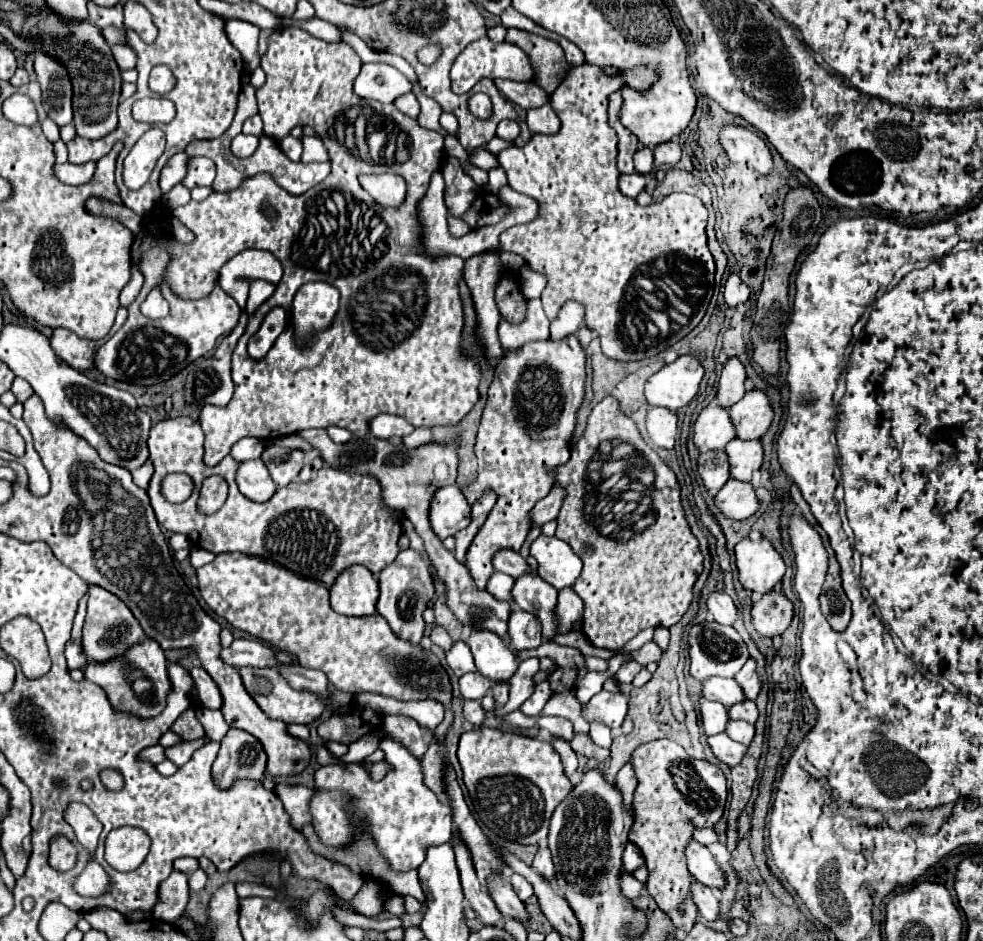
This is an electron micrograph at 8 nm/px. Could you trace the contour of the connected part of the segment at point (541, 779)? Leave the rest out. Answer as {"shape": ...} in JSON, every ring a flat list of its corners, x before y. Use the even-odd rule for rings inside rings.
{"shape":[[478,728,460,736,458,760,476,818,482,820,496,836,534,846,548,838,550,816,572,790,572,784,564,774,562,760,548,742,510,732,506,734,494,728]]}

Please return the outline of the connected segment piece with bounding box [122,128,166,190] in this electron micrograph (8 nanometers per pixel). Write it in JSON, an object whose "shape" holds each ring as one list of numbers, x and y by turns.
{"shape":[[150,128,142,138,144,138,144,142,140,142,140,138,138,138,138,142,134,144,134,148,130,150,132,156,126,156,126,160,123,163,123,180,131,190,142,188,148,182,148,176,150,176,156,160,162,156,162,150,164,150,164,144,166,144,164,134,162,134,160,128]]}

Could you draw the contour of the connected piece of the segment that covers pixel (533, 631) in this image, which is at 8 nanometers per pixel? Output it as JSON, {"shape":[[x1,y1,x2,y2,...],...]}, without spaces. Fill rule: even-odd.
{"shape":[[514,610,508,620,508,644,512,650,538,648,542,644,542,624,534,614]]}

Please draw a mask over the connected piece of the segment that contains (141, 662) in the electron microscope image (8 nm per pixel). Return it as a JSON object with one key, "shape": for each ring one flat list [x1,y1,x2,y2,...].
{"shape":[[148,636,142,642,130,646,118,658,110,658,106,662,90,662,84,668,84,678,102,686,108,692,108,698,116,710,126,710,142,718,160,714,166,700,166,690,170,690,170,682,166,678,164,650,154,638]]}

